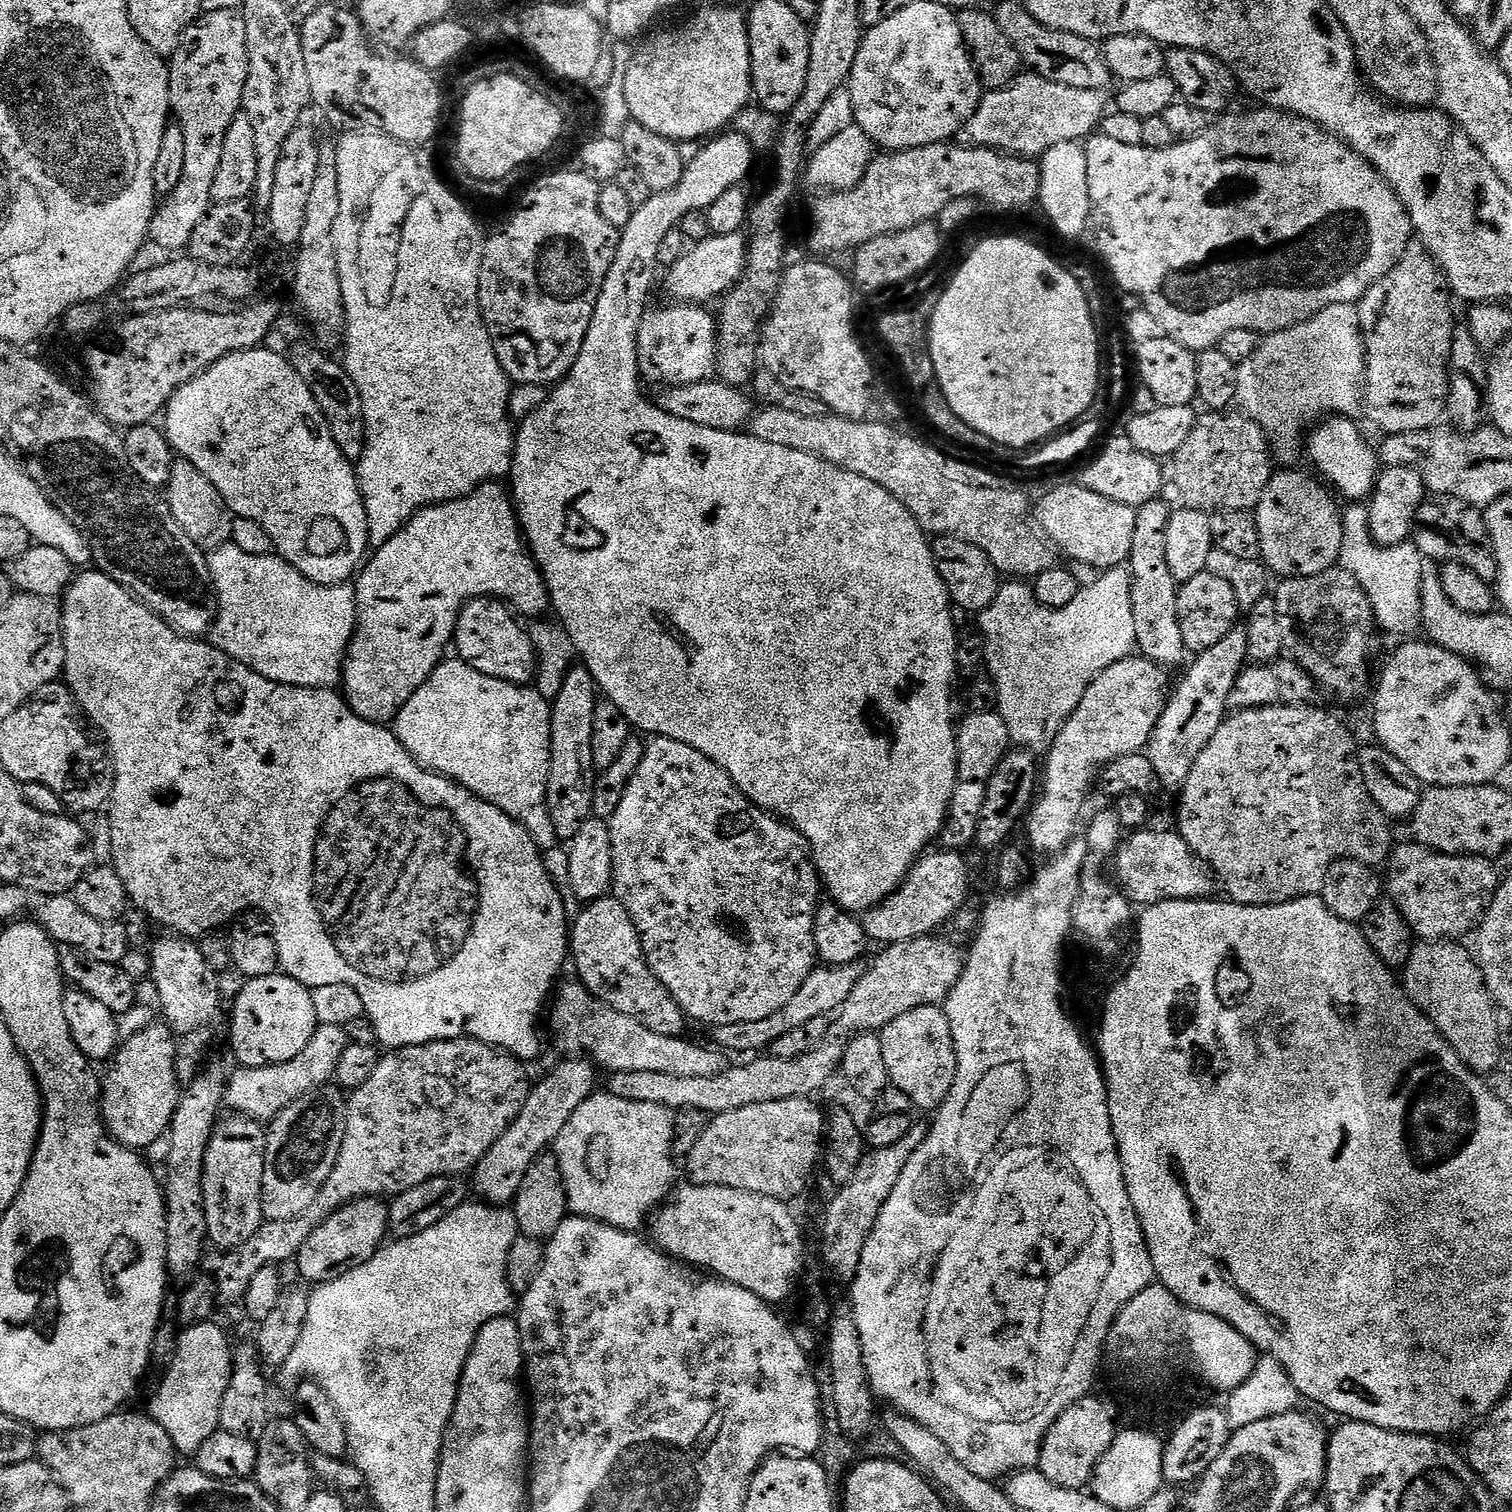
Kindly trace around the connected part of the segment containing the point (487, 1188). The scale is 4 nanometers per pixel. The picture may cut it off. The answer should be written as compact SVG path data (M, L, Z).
M576 1059L580 1060L568 1060L565 1064L558 1065L537 1088L535 1085L529 1091L518 1118L514 1118L506 1134L502 1134L502 1138L498 1138L498 1142L494 1142L492 1149L485 1154L484 1165L480 1166L482 1168L475 1169L476 1188L485 1196L481 1197L489 1205L504 1204L515 1199L515 1194L524 1181L526 1170L530 1168L536 1157L547 1149L544 1147L547 1144L549 1147L560 1135L570 1114L578 1110L578 1106L587 1096L593 1095L597 1087L595 1086L597 1069L587 1059Z

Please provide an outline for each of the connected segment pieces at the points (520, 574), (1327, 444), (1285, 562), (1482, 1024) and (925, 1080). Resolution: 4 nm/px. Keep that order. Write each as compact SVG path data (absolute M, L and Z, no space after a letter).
M496 482L482 484L476 491L462 497L460 500L447 500L444 504L432 504L428 508L423 508L400 531L395 532L385 544L375 549L367 557L366 563L363 565L365 568L361 570L360 577L354 581L356 590L355 627L351 640L347 641L346 644L348 657L344 660L344 688L342 687L342 695L352 712L358 714L364 720L370 721L371 724L387 725L389 722L395 721L400 707L412 697L412 691L426 680L429 674L440 665L441 660L445 659L447 652L444 651L447 648L449 651L456 635L456 614L466 598L474 596L499 598L509 602L517 613L525 612L528 616L534 616L532 618L539 617L539 612L545 611L547 613L549 611L550 601L548 599L548 587L544 584L544 574L537 568L536 561L531 559L526 551L526 544L522 539L520 530L520 520L516 516L516 505L512 503L511 495L505 489L503 492L498 485L499 483Z
M1344 414L1329 415L1321 419L1311 429L1313 432L1308 440L1308 452L1312 455L1313 462L1320 467L1319 475L1329 485L1332 483L1348 500L1363 501L1371 497L1378 483L1376 456L1372 453L1371 446L1364 441L1363 434L1356 429L1355 422L1350 419L1352 418Z
M1277 471L1256 503L1254 519L1260 539L1260 556L1271 571L1273 568L1281 572L1281 577L1322 574L1337 567L1339 560L1336 559L1344 548L1344 532L1340 529L1336 508L1331 498L1324 493L1325 485L1319 479L1316 480L1300 472Z
M1456 942L1417 943L1402 969L1402 987L1416 1009L1444 1035L1446 1042L1462 1057L1465 1064L1473 1072L1485 1074L1500 1064L1500 1028L1496 1025L1498 1012L1489 997L1488 989L1484 987L1483 979L1478 975L1473 957L1470 952L1468 957L1467 950L1458 945Z
M927 1004L906 1010L885 1028L879 1029L878 1035L882 1058L886 1058L886 1064L890 1064L886 1070L891 1087L902 1090L913 1109L921 1108L929 1113L939 1109L950 1094L956 1077L954 1038L943 1007L940 1004Z

